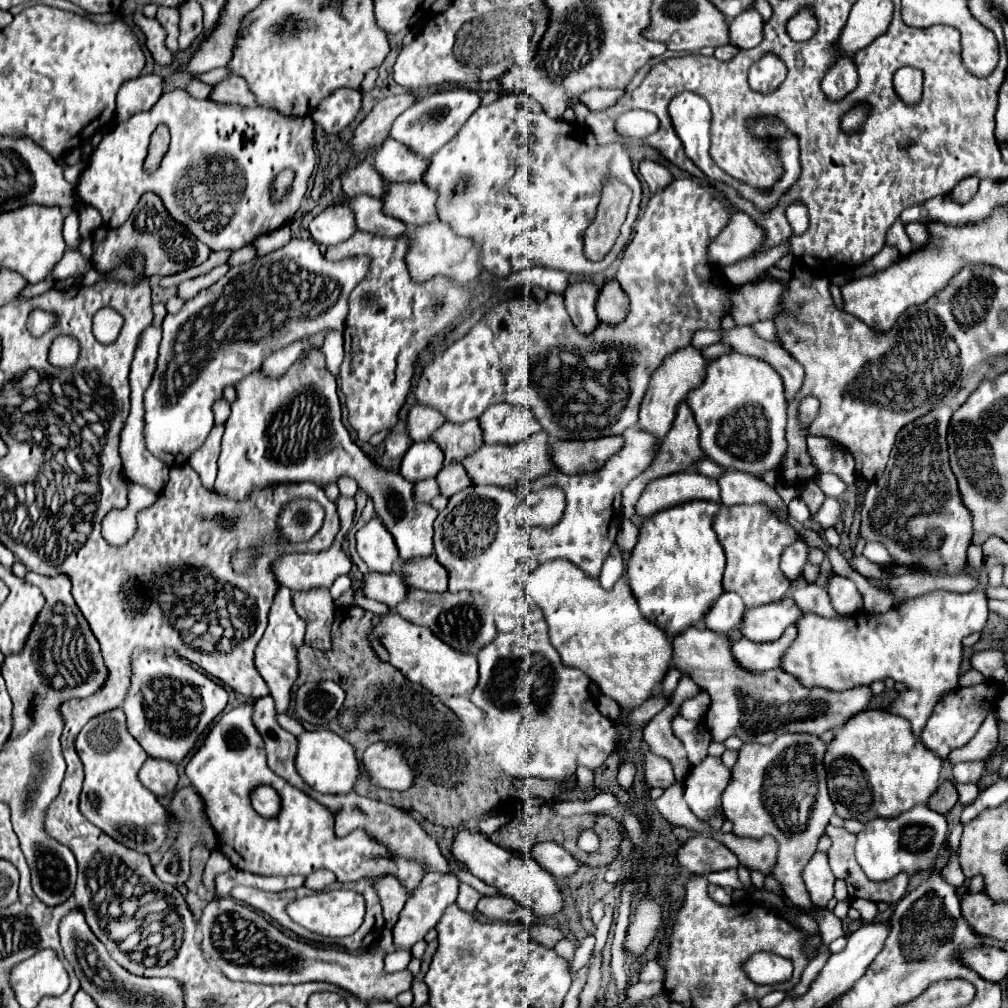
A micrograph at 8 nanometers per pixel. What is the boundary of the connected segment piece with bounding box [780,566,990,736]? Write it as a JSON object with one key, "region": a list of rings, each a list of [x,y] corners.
{"region":[[[984,566],[980,568],[980,586],[968,594],[950,594],[950,592],[930,592],[910,600],[896,602],[896,608],[884,614],[856,612],[854,616],[844,618],[822,618],[814,612],[806,612],[798,620],[798,636],[784,652],[780,668],[790,672],[806,688],[828,688],[834,692],[844,692],[856,686],[870,686],[876,680],[892,678],[894,682],[904,682],[908,688],[892,704],[890,712],[904,716],[912,724],[912,732],[920,736],[926,720],[930,718],[940,696],[952,688],[958,688],[958,670],[962,662],[962,638],[975,632],[982,632],[988,624],[988,598],[984,588],[988,586],[988,574]]]}

